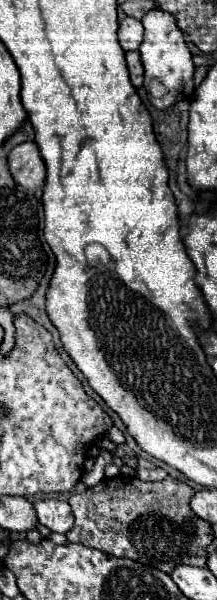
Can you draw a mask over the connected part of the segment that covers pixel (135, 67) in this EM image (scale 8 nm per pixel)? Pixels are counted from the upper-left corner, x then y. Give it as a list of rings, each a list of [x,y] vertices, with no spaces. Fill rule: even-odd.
[[[127,52],[127,66],[129,66],[129,74],[131,74],[131,82],[135,88],[143,86],[143,64],[139,58],[139,52]]]

